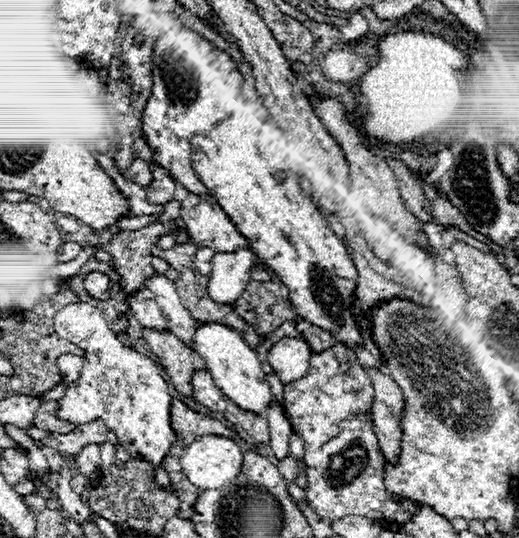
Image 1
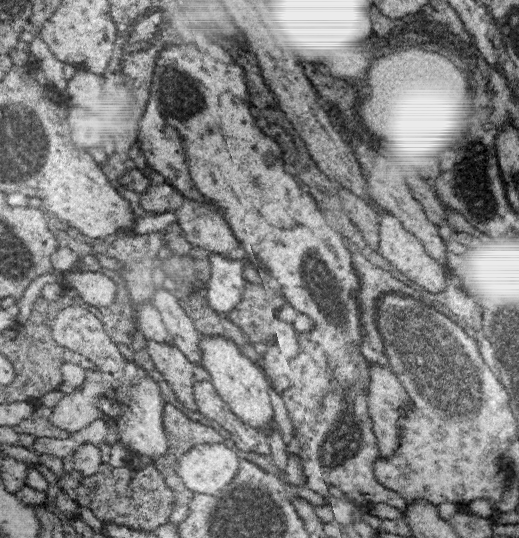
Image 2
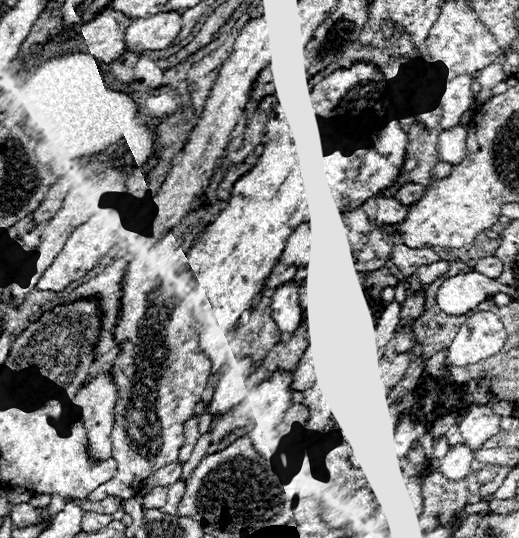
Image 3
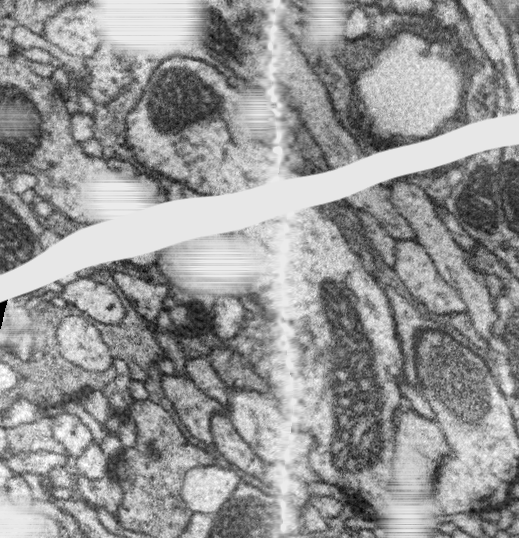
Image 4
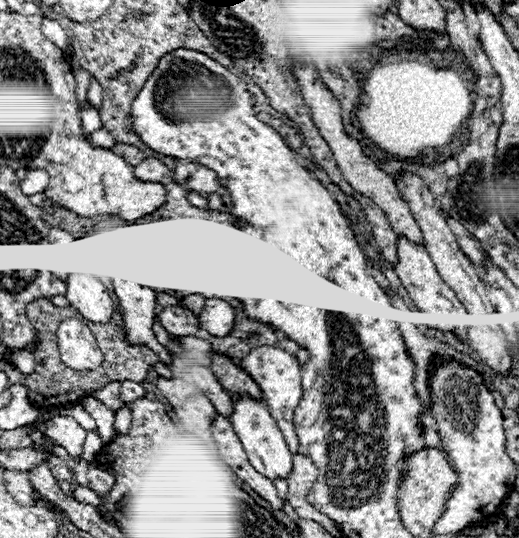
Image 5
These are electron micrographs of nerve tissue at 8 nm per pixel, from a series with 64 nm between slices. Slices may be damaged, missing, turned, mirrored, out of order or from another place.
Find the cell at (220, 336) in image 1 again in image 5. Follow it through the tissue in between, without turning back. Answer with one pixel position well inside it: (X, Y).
(266, 450)

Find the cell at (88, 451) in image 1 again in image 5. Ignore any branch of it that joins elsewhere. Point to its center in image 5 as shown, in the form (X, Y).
(93, 446)

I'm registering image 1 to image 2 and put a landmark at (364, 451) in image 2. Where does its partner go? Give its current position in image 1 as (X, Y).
(375, 469)

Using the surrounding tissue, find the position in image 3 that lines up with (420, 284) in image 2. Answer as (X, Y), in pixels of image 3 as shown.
(71, 275)

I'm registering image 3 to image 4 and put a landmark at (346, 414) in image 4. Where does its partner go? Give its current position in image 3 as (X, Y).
(152, 396)

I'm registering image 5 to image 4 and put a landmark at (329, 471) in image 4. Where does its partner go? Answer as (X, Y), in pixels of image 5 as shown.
(324, 509)

